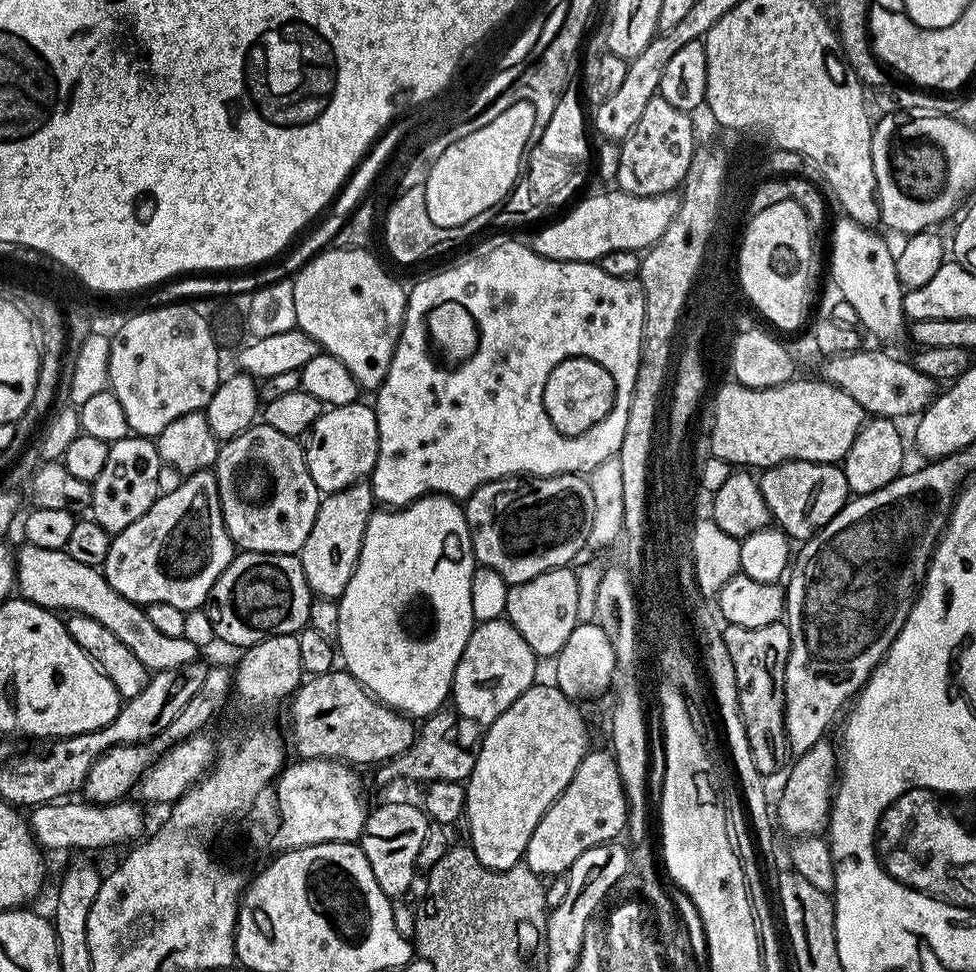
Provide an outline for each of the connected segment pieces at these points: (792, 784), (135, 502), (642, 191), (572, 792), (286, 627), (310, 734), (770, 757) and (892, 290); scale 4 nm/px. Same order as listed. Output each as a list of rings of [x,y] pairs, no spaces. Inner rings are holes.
[[[820,739],[811,750],[799,753],[796,765],[789,770],[784,780],[780,801],[774,804],[774,816],[779,827],[784,827],[788,832],[820,834],[827,829],[828,817],[832,814],[834,781],[838,776],[838,752],[827,742],[827,739]]]
[[[129,434],[121,440],[109,443],[106,466],[102,466],[102,474],[91,481],[91,519],[110,534],[126,530],[130,522],[138,522],[138,518],[142,518],[142,514],[146,514],[157,496],[161,495],[160,471],[160,455],[151,439]]]
[[[658,94],[650,98],[642,118],[638,118],[638,126],[634,126],[634,130],[620,144],[615,187],[635,196],[661,196],[676,192],[684,183],[697,147],[691,115],[678,110],[678,106],[670,106],[670,102]]]
[[[590,750],[582,758],[582,762],[578,766],[574,778],[570,778],[566,790],[562,790],[562,794],[558,794],[555,802],[548,807],[542,822],[538,822],[538,826],[534,826],[534,834],[530,834],[530,842],[524,851],[523,863],[527,864],[530,871],[535,872],[541,878],[559,877],[561,874],[567,873],[572,864],[578,862],[578,858],[582,858],[582,854],[586,854],[586,850],[599,844],[615,841],[619,837],[616,835],[619,832],[623,833],[627,826],[628,799],[624,793],[622,778],[618,774],[616,759],[613,758],[611,751]]]
[[[237,551],[233,555],[230,566],[222,570],[218,582],[208,595],[206,611],[210,618],[210,626],[214,626],[214,634],[219,643],[233,644],[237,650],[252,648],[271,636],[295,636],[307,625],[313,594],[306,582],[306,574],[302,570],[299,555],[291,552],[246,552]]]
[[[346,670],[308,676],[292,693],[291,704],[292,744],[296,747],[295,755],[306,760],[326,758],[343,760],[353,766],[383,765],[401,756],[414,742],[418,731],[413,717],[380,703]]]
[[[781,622],[757,628],[728,624],[723,634],[734,664],[742,718],[745,720],[754,763],[762,776],[768,778],[779,766],[784,748],[786,752],[788,732],[784,728],[784,671],[792,649],[792,633],[788,631],[787,623]]]
[[[840,218],[837,224],[835,221],[830,232],[832,280],[840,287],[839,299],[854,306],[859,327],[865,333],[868,331],[880,340],[896,340],[906,332],[904,296],[896,273],[896,257],[893,249],[888,249],[887,242],[872,231],[876,230],[858,223],[857,220]]]

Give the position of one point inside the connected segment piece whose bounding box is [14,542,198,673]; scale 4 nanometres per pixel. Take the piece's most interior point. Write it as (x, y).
(50, 578)

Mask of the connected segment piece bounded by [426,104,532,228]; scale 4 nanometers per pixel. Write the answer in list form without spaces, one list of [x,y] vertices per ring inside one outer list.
[[[516,104],[516,108],[508,108],[500,120],[476,132],[476,136],[460,140],[456,148],[442,148],[436,156],[432,180],[428,180],[426,214],[430,214],[430,222],[436,228],[452,227],[490,210],[493,200],[506,198],[506,190],[520,176],[516,173],[516,160],[520,160],[520,148],[524,148],[528,132],[532,132],[532,108],[528,104]]]

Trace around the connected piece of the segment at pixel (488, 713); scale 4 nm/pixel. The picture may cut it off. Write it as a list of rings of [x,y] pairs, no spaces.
[[[501,618],[477,623],[466,642],[466,650],[462,650],[462,658],[458,658],[458,666],[454,670],[450,700],[451,703],[456,703],[455,711],[463,719],[474,721],[477,726],[494,723],[526,689],[532,687],[537,679],[536,663],[538,663],[536,652],[530,650],[530,646],[526,646],[526,638],[522,638],[522,634],[514,630],[509,620]]]

